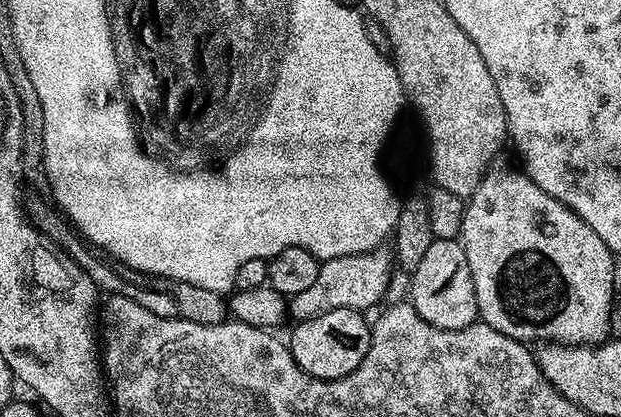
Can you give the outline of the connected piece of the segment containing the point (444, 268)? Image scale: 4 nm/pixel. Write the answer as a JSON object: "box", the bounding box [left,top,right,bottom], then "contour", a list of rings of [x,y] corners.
{"box":[409,238,479,330],"contour":[[[437,238],[432,242],[428,252],[422,256],[417,270],[410,273],[409,303],[415,307],[417,314],[421,314],[421,318],[425,318],[425,322],[429,322],[429,326],[437,326],[441,330],[461,330],[479,320],[477,298],[473,290],[473,274],[469,270],[469,258],[465,258],[465,250],[458,239]]]}

